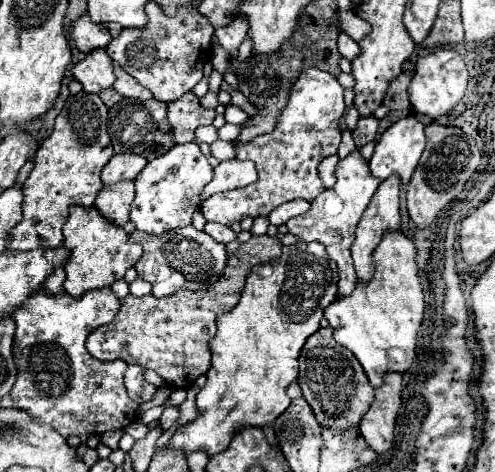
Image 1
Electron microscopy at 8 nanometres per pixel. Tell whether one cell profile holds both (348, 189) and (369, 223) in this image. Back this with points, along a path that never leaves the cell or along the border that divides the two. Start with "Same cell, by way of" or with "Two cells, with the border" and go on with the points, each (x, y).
Two cells, with the border (357, 281), (351, 247), (355, 240), (358, 222), (381, 183)

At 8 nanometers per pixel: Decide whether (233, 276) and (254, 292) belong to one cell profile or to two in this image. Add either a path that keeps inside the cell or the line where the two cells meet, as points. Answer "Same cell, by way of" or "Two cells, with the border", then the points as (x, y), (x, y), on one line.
Two cells, with the border (216, 332), (217, 317), (230, 312), (238, 304), (245, 288), (246, 278), (252, 271), (252, 268), (258, 264), (278, 259), (285, 247)

